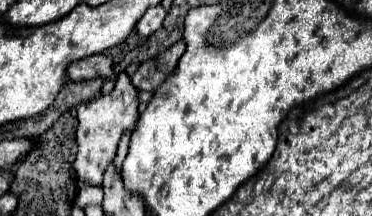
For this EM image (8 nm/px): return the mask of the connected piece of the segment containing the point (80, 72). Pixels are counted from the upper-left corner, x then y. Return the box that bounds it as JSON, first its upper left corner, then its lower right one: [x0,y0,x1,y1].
[67,54,115,82]

